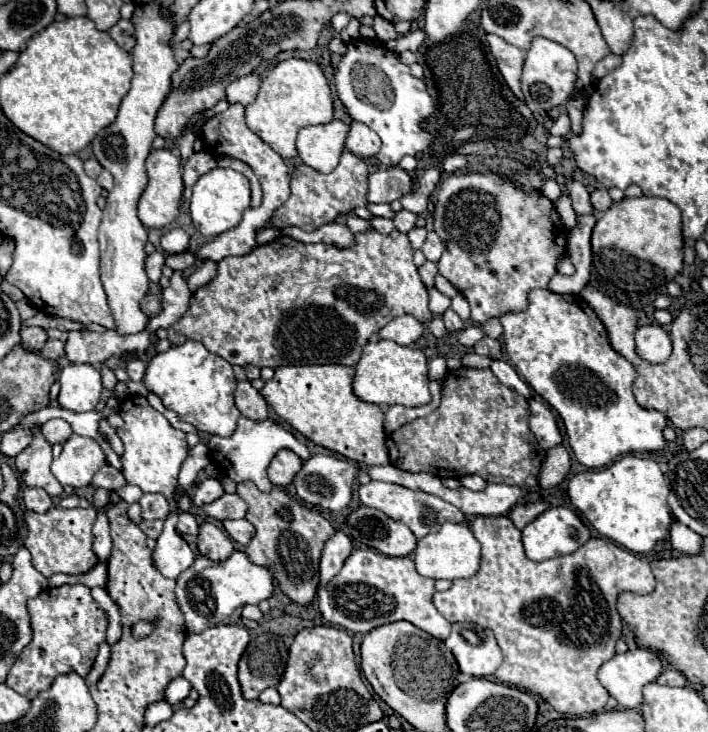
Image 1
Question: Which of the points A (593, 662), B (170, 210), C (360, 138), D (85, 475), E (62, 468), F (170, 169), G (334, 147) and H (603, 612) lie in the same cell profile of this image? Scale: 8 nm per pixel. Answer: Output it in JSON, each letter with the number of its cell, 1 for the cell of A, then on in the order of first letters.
{"A":1,"B":2,"C":3,"D":4,"E":4,"F":2,"G":5,"H":1}

